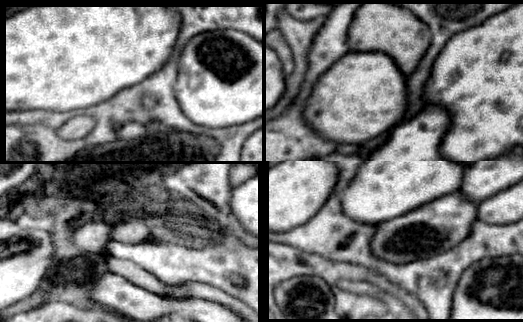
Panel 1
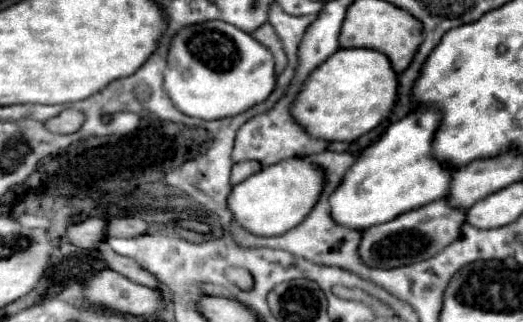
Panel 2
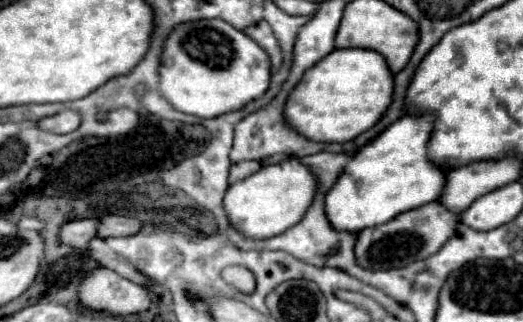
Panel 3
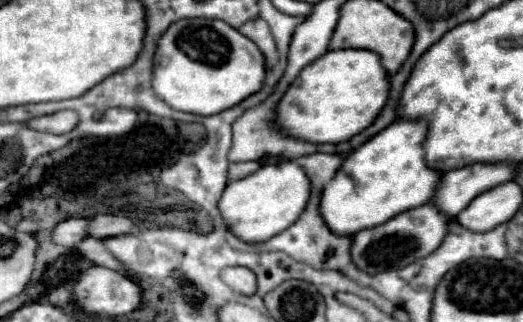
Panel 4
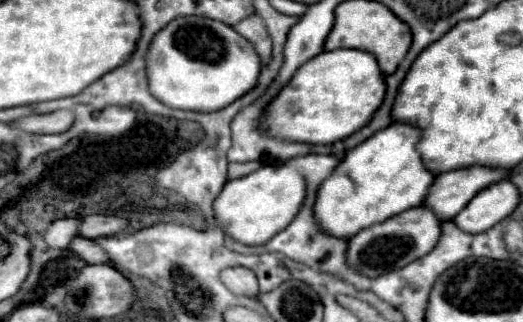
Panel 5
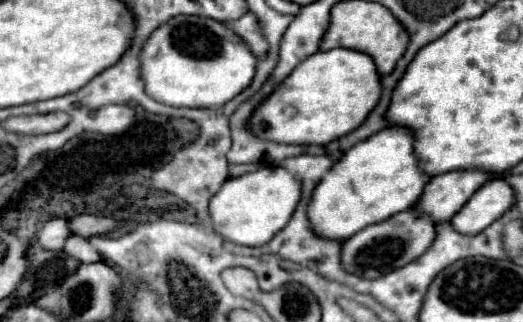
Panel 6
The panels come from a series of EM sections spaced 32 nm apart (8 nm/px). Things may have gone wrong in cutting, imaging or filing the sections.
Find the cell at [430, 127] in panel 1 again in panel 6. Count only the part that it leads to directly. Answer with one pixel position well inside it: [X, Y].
[383, 177]

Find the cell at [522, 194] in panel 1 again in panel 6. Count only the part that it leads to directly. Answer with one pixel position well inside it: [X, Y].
[496, 198]

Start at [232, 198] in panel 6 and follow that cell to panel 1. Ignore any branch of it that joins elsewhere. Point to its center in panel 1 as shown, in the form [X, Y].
[279, 200]

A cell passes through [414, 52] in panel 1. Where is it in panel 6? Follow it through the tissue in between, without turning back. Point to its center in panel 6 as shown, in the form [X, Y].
[366, 26]

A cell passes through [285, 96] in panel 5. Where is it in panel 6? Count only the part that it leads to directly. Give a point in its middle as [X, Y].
[334, 93]

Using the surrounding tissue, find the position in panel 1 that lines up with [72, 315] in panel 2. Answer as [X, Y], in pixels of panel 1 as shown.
[68, 318]

